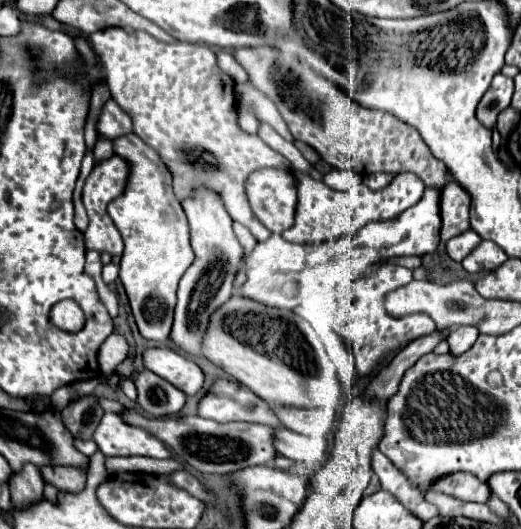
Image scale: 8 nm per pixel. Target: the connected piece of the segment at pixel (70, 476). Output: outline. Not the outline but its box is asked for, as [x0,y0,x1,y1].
[42,468,86,492]

